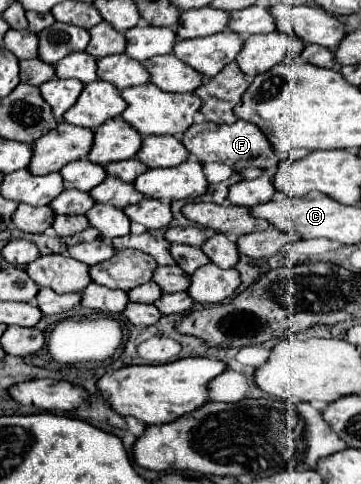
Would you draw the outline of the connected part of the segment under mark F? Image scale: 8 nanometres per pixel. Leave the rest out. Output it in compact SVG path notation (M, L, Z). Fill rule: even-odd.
M235 121L231 125L217 125L217 123L193 123L181 137L183 147L191 153L197 155L201 163L209 163L209 161L219 161L229 165L235 171L241 171L245 167L275 167L279 165L279 157L273 155L273 151L269 151L269 143L265 143L265 137L261 135L261 131L257 131L257 127L253 127L251 123L241 123Z

